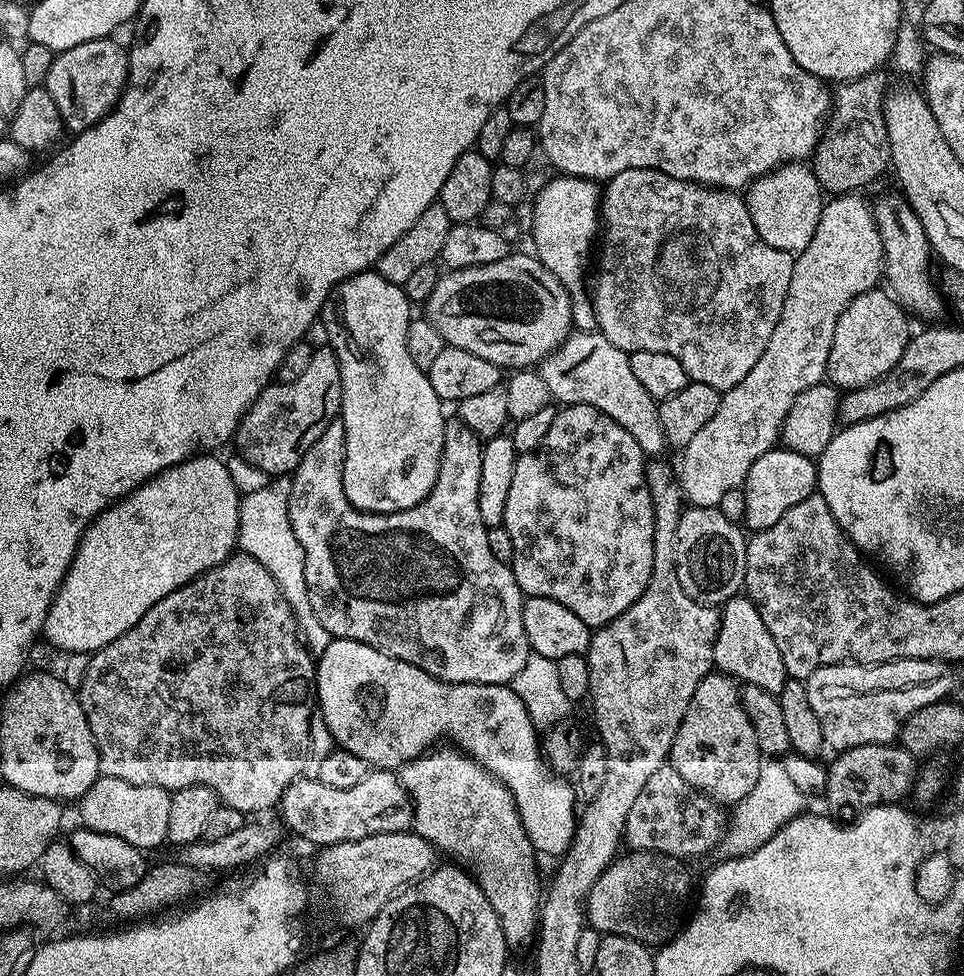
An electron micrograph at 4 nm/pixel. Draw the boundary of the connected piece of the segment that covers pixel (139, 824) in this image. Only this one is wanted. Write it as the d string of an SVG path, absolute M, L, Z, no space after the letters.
M102 774L78 801L79 823L90 830L122 838L135 848L149 850L148 848L156 848L167 841L171 797L172 793L165 788L134 786L130 782L122 782L122 778L110 778Z

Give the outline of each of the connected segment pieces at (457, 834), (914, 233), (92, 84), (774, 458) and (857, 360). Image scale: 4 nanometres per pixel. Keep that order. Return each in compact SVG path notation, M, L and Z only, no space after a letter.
M440 747L399 769L400 785L412 800L412 828L443 855L469 860L476 867L476 883L494 906L506 942L516 946L537 931L542 903L533 837L526 834L514 798L503 782L459 747Z
M895 191L888 192L880 201L875 201L874 211L878 234L882 238L882 250L884 251L884 263L882 276L890 289L891 295L913 317L921 316L924 322L936 322L943 312L946 312L946 300L941 289L932 285L932 260L934 253L931 244L926 238L926 230L922 230L922 222L903 195Z
M116 38L91 40L82 42L82 46L70 46L70 50L57 52L53 55L50 74L46 74L43 87L48 89L50 98L54 98L54 106L60 115L60 123L69 133L85 132L94 126L103 116L112 111L118 98L124 93L124 86L128 82L128 53L125 45L120 45Z
M783 446L771 448L766 454L762 454L762 458L758 458L754 466L750 466L742 485L746 494L744 524L750 526L752 532L761 532L774 526L774 522L778 522L778 518L782 518L782 514L786 514L790 506L798 506L802 498L817 491L817 467L817 461L813 457L791 452Z
M871 288L850 301L834 326L827 379L841 390L861 388L883 376L902 358L910 339L905 309L887 291Z

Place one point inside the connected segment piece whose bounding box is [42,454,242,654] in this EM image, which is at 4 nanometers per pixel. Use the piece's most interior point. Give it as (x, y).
(184, 521)

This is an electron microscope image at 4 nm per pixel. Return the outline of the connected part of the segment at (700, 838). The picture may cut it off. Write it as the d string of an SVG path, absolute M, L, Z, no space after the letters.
M666 762L648 779L646 786L642 786L642 794L638 794L630 809L630 818L626 818L623 843L633 852L657 852L663 856L677 856L679 860L688 862L691 856L704 856L715 848L717 851L721 847L725 827L725 809L706 794L694 790L694 786L690 786L690 782L686 782L686 778L682 778L682 774L678 774L678 770Z

